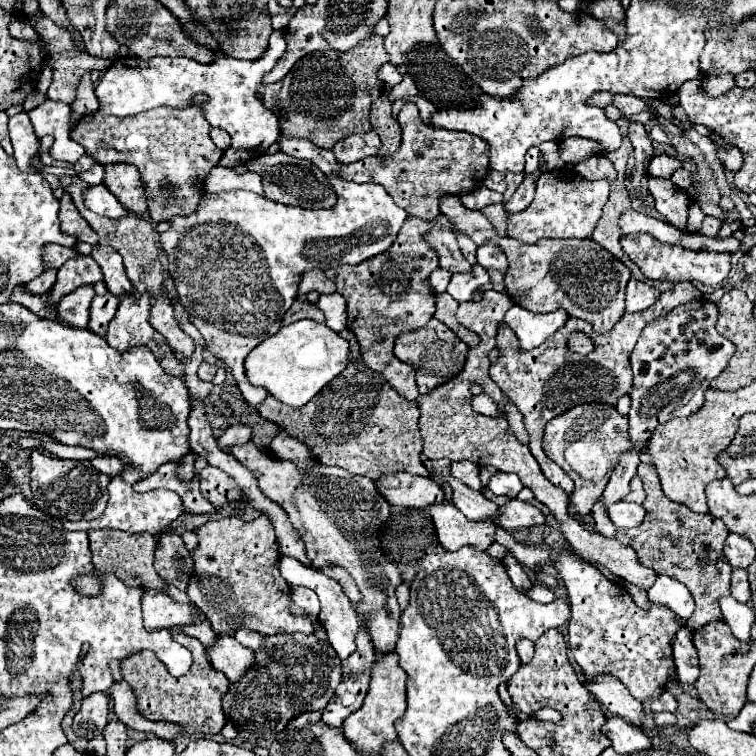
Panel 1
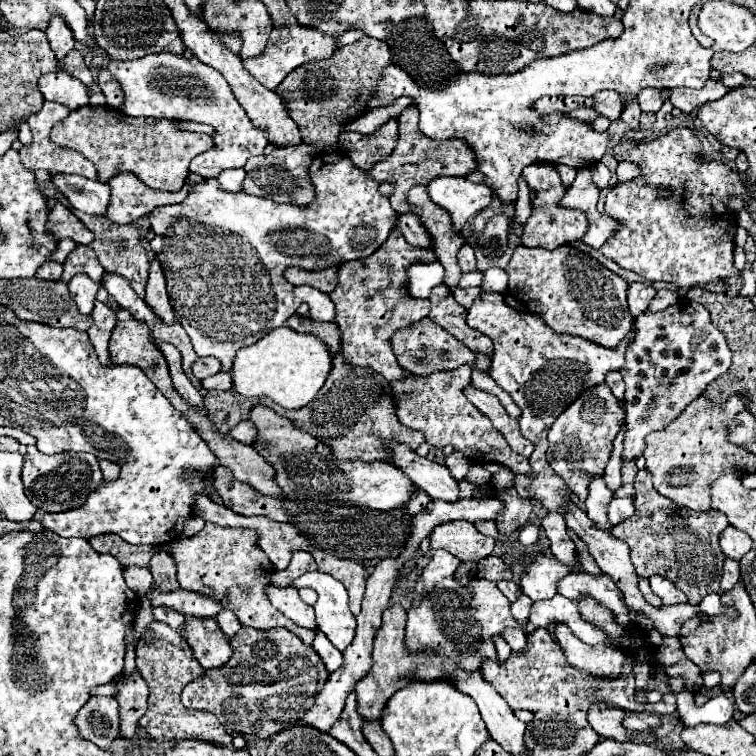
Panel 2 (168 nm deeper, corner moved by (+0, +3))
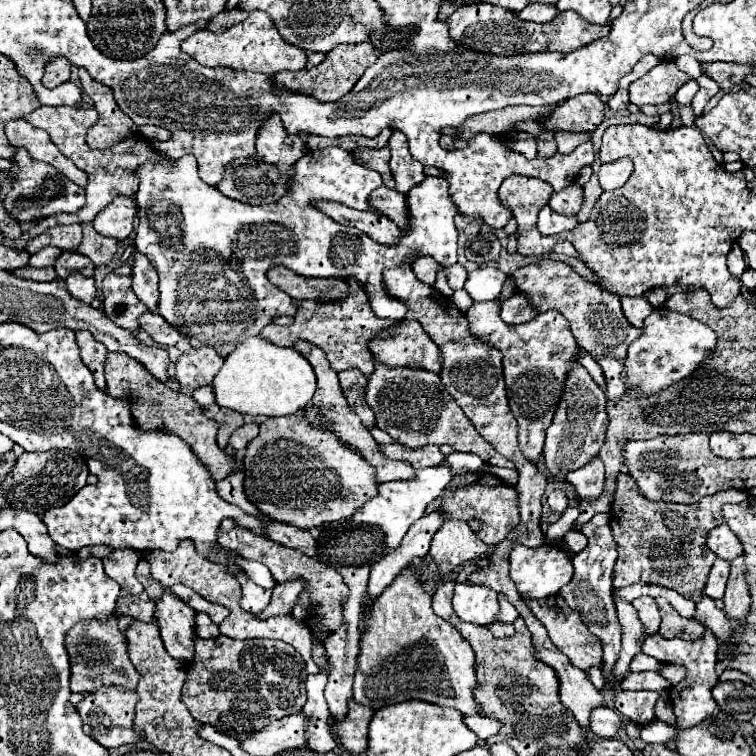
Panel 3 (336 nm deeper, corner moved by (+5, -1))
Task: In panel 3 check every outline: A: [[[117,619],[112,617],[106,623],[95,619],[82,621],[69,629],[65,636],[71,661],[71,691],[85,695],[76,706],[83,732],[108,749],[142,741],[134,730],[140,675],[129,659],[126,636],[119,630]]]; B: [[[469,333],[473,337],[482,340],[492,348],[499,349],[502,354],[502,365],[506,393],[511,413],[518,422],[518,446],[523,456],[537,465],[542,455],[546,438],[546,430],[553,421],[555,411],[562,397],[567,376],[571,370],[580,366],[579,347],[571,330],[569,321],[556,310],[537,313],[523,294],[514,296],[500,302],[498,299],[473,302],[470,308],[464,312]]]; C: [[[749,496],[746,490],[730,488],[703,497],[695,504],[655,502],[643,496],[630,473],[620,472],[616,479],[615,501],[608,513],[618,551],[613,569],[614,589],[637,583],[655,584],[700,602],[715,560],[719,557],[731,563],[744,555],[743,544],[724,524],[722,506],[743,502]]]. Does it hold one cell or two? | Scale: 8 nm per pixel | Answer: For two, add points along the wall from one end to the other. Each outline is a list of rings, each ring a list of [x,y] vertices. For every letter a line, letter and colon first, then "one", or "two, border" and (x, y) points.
A: two, border (135, 691), (117, 686), (104, 686), (96, 688), (85, 695)
B: two, border (501, 302), (499, 304), (499, 316), (508, 324), (523, 323), (537, 315)
C: two, border (723, 523), (717, 525), (706, 537), (706, 545), (717, 557)

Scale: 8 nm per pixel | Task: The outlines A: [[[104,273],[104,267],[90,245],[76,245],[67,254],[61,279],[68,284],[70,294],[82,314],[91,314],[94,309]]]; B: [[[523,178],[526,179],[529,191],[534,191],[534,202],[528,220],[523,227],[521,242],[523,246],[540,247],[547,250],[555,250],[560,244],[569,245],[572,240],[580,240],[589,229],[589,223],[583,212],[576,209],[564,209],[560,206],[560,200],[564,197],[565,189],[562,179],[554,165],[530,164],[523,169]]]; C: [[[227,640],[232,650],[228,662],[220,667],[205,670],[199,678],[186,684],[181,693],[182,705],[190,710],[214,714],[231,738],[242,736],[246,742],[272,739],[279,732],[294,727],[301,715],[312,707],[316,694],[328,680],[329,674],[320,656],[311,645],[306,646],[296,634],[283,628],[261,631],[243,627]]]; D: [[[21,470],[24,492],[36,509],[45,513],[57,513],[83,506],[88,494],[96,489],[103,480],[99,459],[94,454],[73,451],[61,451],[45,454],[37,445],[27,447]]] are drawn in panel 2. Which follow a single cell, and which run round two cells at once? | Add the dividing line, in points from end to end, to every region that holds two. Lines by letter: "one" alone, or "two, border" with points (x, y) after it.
A: two, border (100, 282), (81, 272), (76, 273), (67, 283)
B: one
C: one
D: one

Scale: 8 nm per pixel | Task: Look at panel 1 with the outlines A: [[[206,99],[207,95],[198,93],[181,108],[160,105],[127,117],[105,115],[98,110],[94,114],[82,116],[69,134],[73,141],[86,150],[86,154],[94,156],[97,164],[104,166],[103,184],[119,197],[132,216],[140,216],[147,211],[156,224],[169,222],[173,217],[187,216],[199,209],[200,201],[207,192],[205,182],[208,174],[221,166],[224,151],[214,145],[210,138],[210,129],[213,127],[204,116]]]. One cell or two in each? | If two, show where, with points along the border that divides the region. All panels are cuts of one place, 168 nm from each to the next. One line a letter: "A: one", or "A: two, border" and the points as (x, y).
A: two, border (103, 165), (113, 162), (126, 162), (138, 171), (144, 189), (147, 210)

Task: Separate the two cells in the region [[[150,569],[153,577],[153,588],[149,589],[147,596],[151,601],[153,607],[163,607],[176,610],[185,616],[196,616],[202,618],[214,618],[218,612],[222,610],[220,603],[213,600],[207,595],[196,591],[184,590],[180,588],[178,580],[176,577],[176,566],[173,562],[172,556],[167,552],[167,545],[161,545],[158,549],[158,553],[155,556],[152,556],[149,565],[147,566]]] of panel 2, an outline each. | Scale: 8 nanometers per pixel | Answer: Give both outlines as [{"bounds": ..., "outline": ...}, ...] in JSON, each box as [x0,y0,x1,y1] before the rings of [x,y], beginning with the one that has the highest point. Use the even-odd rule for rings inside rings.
[{"bounds":[149,545,180,593],"outline":[[[161,545],[158,553],[152,556],[149,565],[153,577],[153,587],[157,588],[160,593],[173,592],[179,590],[180,585],[176,577],[176,566],[172,556],[167,552],[167,545]]]},{"bounds":[147,587,223,619],"outline":[[[153,587],[149,589],[147,596],[153,607],[170,608],[185,616],[216,619],[216,615],[223,608],[220,603],[207,595],[182,588],[173,592],[160,593]]]}]

